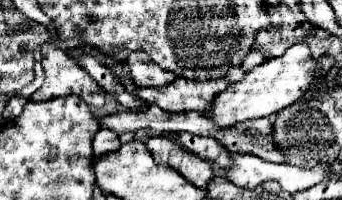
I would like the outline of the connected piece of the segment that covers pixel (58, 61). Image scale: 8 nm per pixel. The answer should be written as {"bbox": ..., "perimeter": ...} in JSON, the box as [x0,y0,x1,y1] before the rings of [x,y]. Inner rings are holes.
{"bbox":[31,43,105,107],"perimeter":[[[43,43],[41,53],[45,81],[31,95],[31,101],[49,101],[55,97],[77,95],[91,107],[103,107],[105,91],[89,77],[83,67],[75,65],[75,61],[65,51],[53,47],[53,43]]]}

